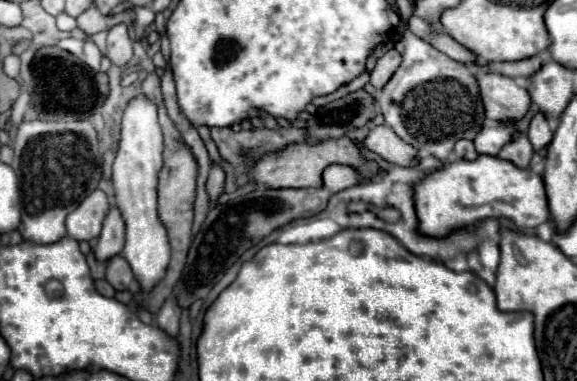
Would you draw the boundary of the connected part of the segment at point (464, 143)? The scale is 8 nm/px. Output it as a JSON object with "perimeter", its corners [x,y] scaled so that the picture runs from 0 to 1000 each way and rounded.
{"perimeter":[[[799,365],[799,370],[792,370],[792,381],[789,381],[789,412],[792,412],[792,417],[820,423],[827,407],[830,407],[830,402],[823,396],[823,386],[820,386],[820,370],[809,370],[809,365]]]}

